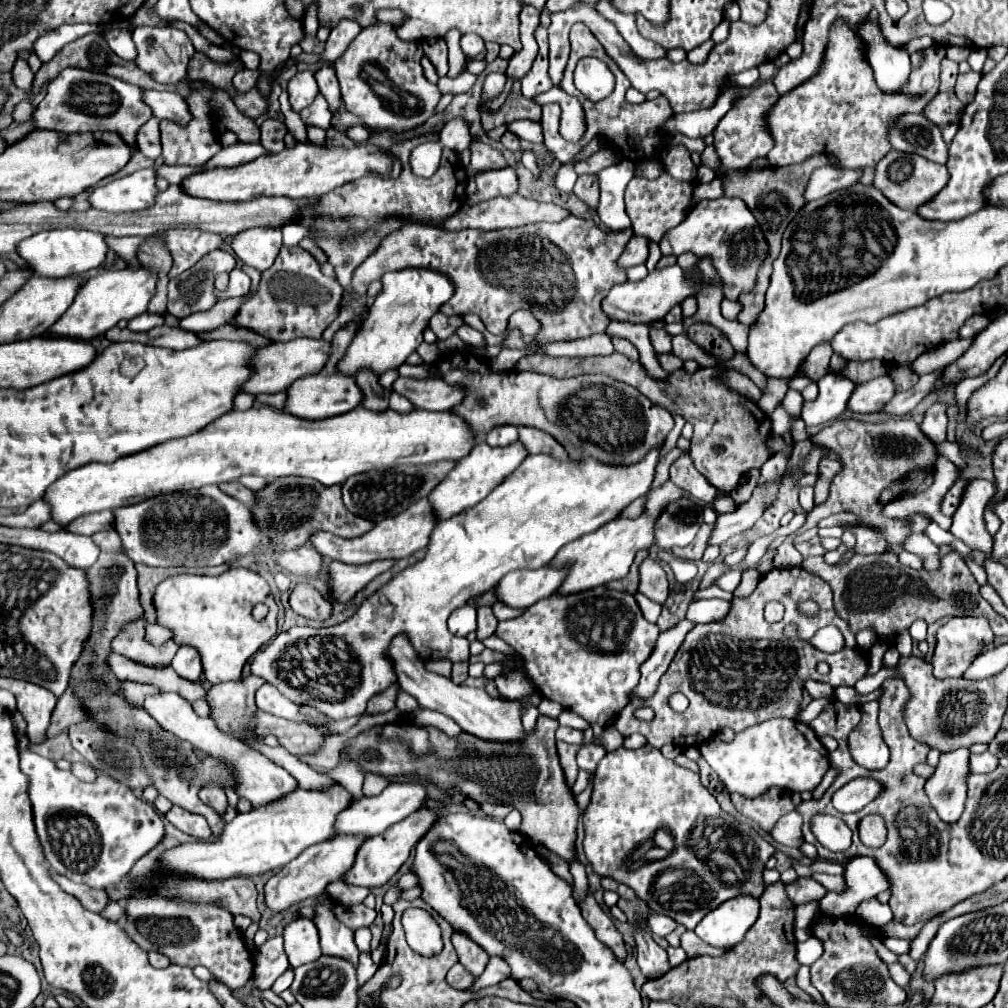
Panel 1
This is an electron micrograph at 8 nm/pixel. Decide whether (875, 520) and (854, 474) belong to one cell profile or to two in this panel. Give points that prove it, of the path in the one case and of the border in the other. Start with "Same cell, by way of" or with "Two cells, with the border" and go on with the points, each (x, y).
Same cell, by way of (860, 497)

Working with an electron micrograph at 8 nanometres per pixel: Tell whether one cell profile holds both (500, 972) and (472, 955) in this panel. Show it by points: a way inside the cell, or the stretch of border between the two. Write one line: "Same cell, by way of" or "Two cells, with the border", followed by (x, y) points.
Two cells, with the border (475, 978), (479, 977), (485, 971), (485, 968), (489, 963), (490, 957)

